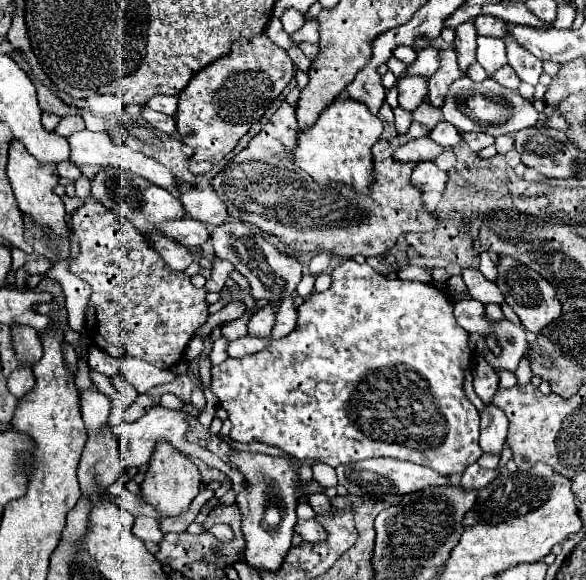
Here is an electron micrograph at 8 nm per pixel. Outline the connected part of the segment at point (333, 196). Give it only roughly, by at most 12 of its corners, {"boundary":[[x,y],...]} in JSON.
{"boundary":[[288,101],[210,185],[292,249],[378,257],[438,223],[374,145],[366,195],[294,163]]}

